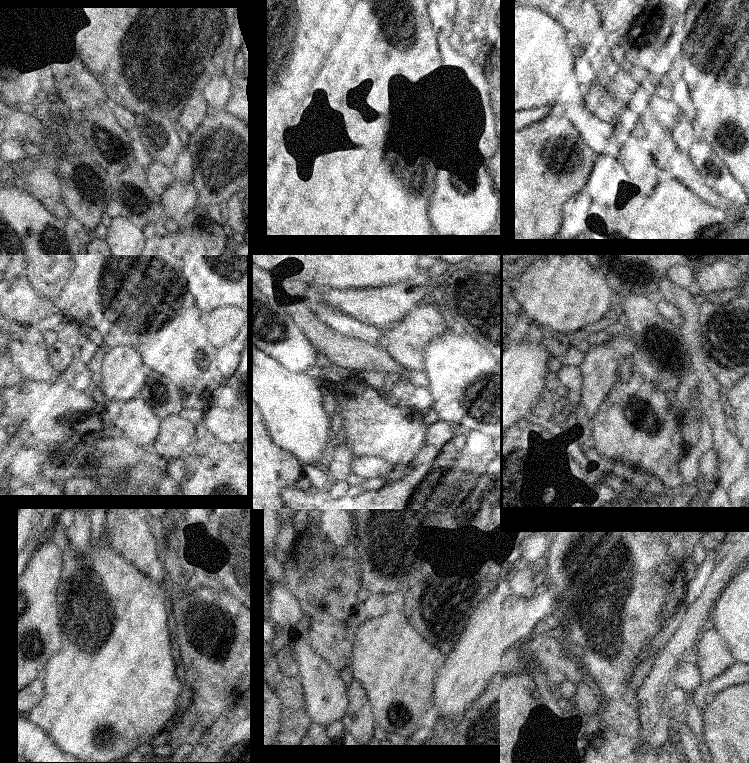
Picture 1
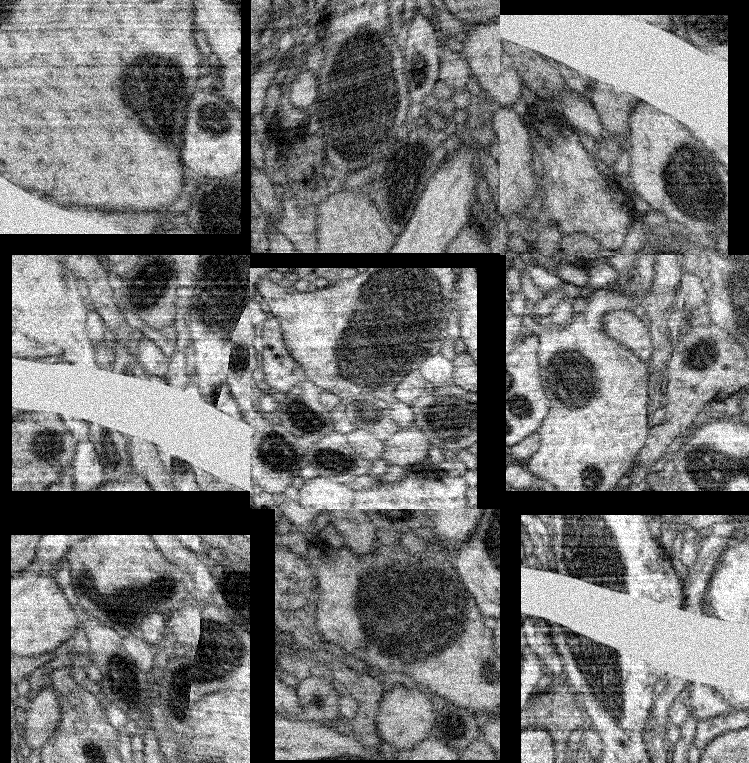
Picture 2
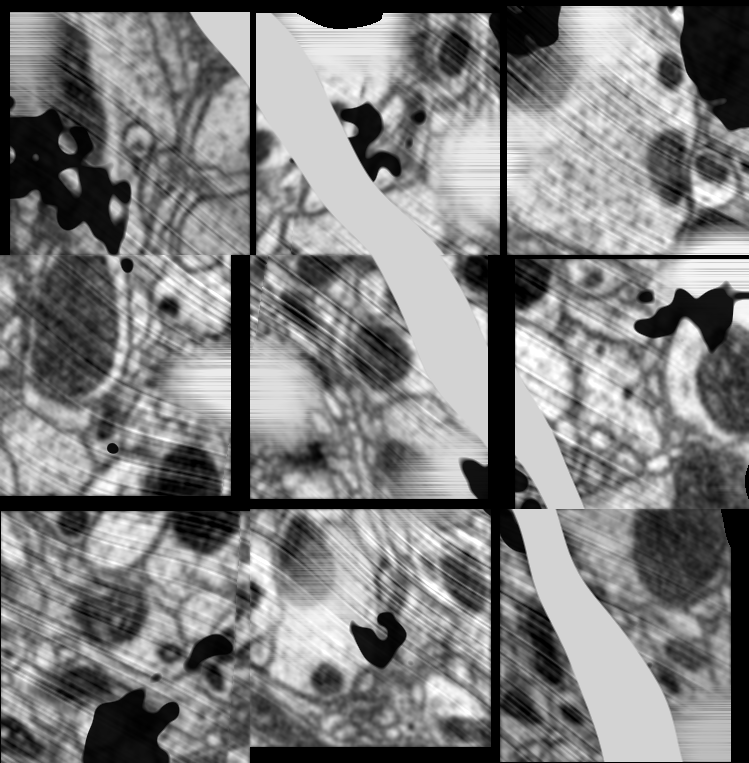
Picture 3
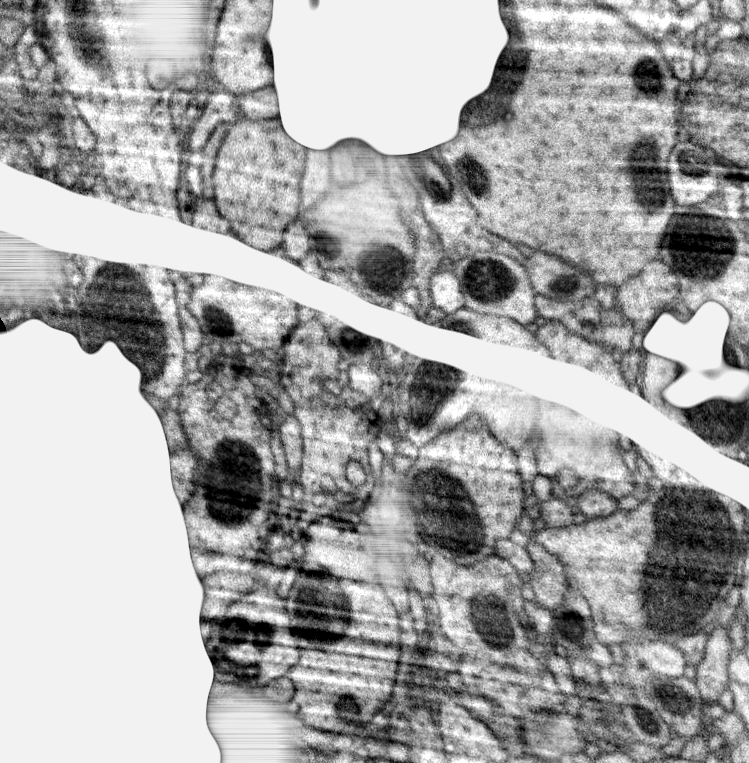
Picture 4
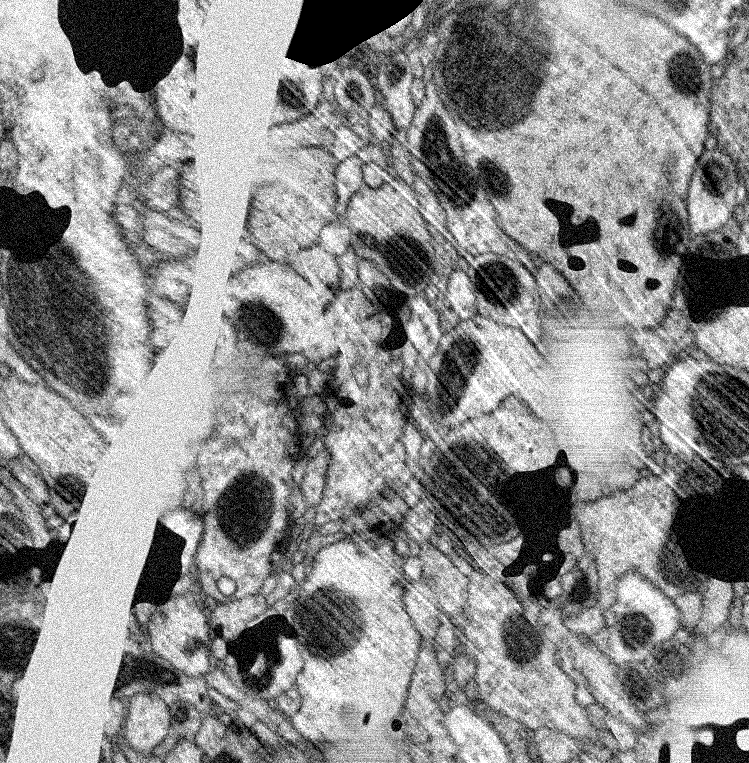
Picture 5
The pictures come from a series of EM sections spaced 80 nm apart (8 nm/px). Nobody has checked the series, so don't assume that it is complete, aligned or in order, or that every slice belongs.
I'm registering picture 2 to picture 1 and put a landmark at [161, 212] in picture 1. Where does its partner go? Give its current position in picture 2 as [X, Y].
[375, 469]

